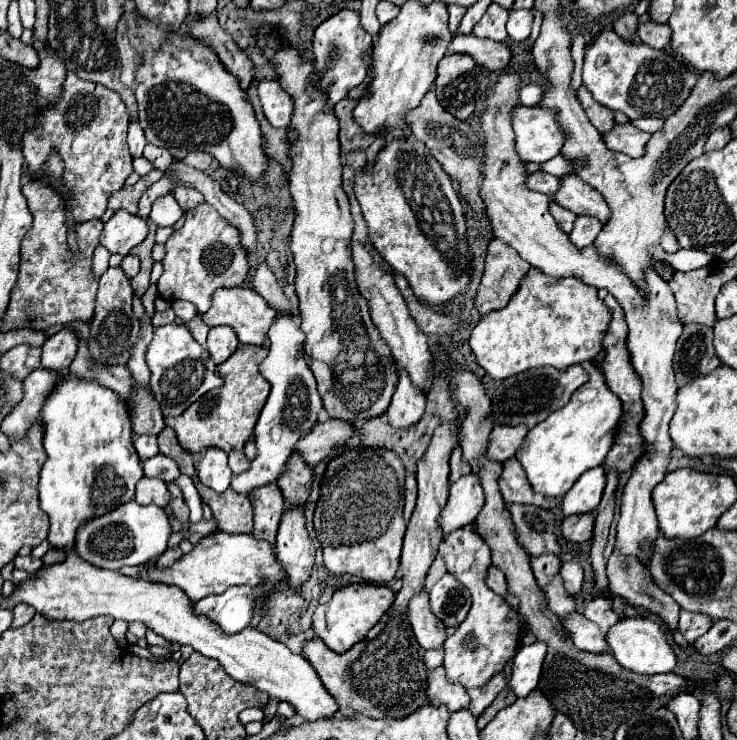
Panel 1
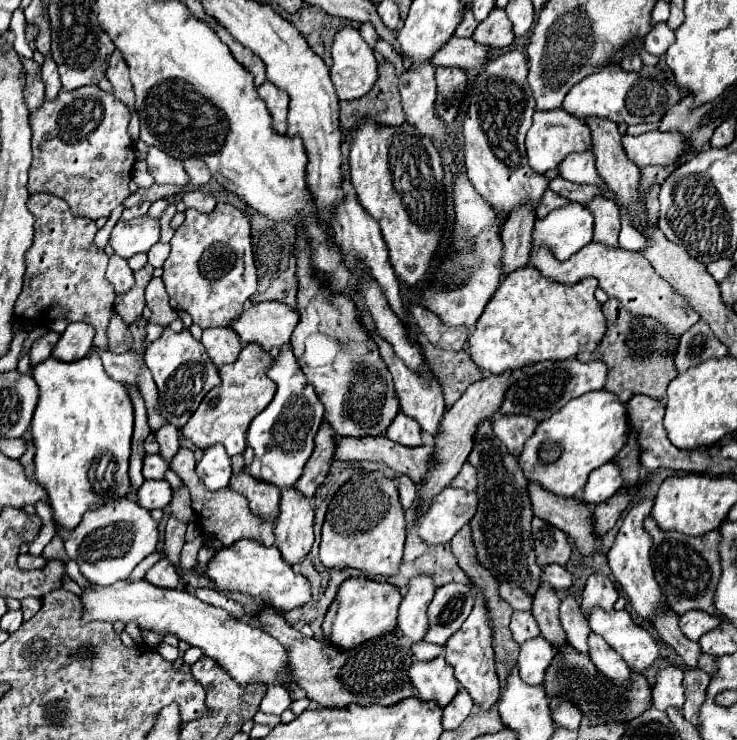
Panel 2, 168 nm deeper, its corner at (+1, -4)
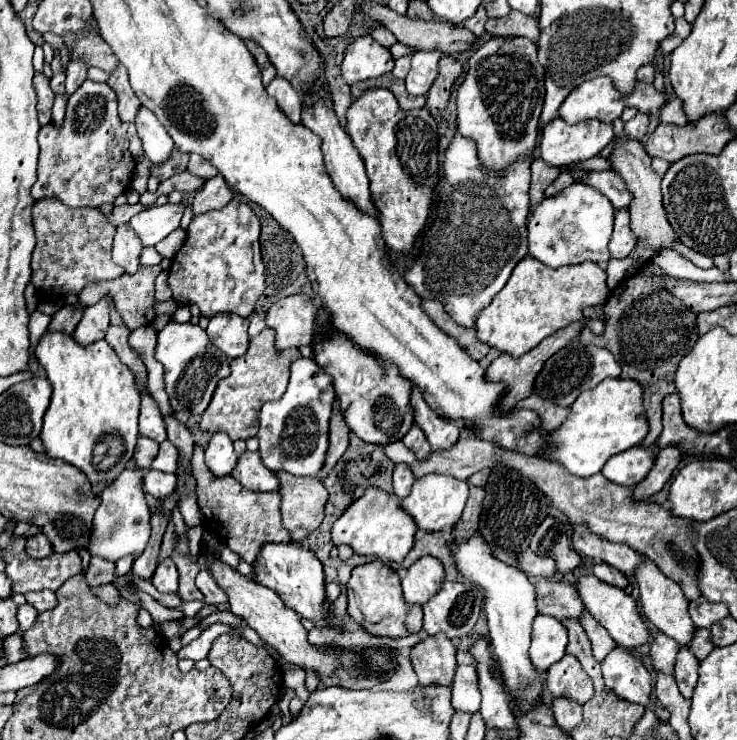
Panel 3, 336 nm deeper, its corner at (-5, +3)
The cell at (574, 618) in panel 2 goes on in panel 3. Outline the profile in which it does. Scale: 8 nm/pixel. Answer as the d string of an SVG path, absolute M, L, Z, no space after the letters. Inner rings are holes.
M584 613L584 617L582 617L580 623L582 623L584 631L588 633L588 639L592 641L594 657L596 657L598 661L604 661L604 657L606 657L612 649L616 649L614 639L608 635L608 631L606 631L590 613Z

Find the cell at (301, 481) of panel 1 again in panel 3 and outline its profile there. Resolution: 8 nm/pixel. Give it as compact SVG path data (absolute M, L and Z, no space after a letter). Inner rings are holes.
M336 401L334 411L332 411L332 421L330 421L330 449L328 449L328 455L326 455L326 463L324 463L324 467L318 475L320 479L324 479L334 469L338 459L348 449L348 435L350 435L350 429L348 429L344 415L340 411L340 403Z

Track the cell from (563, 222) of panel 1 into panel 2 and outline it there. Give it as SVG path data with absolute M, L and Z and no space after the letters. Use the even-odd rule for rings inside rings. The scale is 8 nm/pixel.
M546 190L544 198L542 198L540 206L538 206L538 212L536 212L536 216L538 216L538 218L542 218L542 216L548 216L548 214L550 214L554 208L562 208L564 204L566 204L566 198L562 198L562 196L554 194L552 190Z

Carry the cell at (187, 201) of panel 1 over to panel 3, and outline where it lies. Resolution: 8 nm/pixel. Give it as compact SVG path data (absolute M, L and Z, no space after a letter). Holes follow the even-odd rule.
M218 173L212 179L206 181L206 185L196 193L194 203L192 203L192 215L200 215L212 209L222 209L232 201L234 193L226 185L224 177Z

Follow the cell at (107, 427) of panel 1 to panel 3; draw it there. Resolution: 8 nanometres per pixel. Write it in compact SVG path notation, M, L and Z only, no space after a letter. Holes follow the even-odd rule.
M46 331L40 337L34 355L52 383L52 399L44 415L40 439L50 457L82 469L90 479L92 491L100 495L102 489L126 469L126 463L134 455L140 393L136 391L132 371L118 361L114 349L106 341L78 345L74 337L64 331ZM94 457L104 459L98 463Z

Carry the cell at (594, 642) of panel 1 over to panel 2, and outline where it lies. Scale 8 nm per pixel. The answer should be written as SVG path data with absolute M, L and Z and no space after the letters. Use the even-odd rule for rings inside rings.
M590 632L590 636L588 636L588 648L590 648L590 654L588 656L596 664L596 668L598 668L600 674L604 674L614 684L628 686L628 678L630 678L630 672L632 670L624 664L624 660L616 654L614 648L610 648L594 632Z

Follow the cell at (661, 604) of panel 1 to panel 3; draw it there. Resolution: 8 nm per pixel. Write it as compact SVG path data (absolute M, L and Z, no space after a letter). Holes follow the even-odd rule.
M698 629L694 633L692 645L688 645L688 649L696 655L698 661L702 661L704 657L708 657L708 653L712 653L712 649L714 649L714 645L710 641L710 629Z

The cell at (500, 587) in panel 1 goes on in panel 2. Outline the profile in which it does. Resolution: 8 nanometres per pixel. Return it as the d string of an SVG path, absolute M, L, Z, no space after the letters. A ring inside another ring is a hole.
M500 584L500 596L514 608L514 610L532 610L532 598L522 588L512 588L510 584Z

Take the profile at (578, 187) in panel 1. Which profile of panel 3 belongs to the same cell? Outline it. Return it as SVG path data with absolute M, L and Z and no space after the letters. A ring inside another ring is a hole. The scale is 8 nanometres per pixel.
M626 209L616 211L616 221L614 221L614 233L610 239L610 255L614 259L624 259L630 255L630 251L636 247L636 239L632 237L630 229L630 215Z

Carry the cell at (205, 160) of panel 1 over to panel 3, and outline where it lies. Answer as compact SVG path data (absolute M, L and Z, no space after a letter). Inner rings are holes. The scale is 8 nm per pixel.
M190 155L190 161L188 161L188 171L192 175L198 175L202 179L210 179L218 173L218 169L214 165L210 165L206 159L200 159L200 155Z

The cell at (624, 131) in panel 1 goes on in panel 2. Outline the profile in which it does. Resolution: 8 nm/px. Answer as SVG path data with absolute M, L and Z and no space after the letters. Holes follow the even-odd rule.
M646 132L640 136L622 136L622 146L626 156L636 166L670 166L674 164L682 152L686 152L684 138L678 132Z

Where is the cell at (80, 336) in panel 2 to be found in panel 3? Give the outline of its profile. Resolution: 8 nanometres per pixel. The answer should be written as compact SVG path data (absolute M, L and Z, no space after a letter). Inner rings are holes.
M100 299L96 305L84 309L84 317L74 331L74 339L80 345L90 345L104 339L110 325L110 299Z

